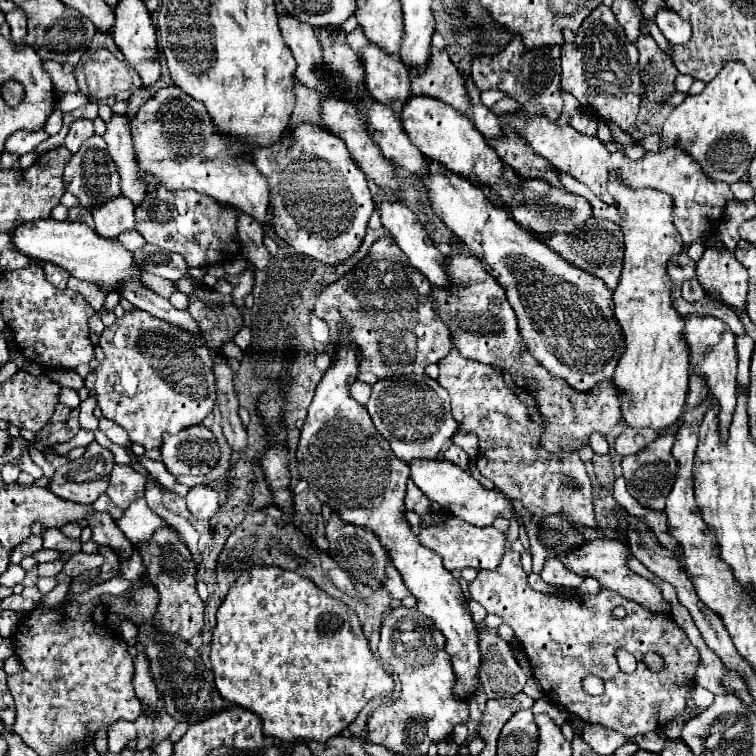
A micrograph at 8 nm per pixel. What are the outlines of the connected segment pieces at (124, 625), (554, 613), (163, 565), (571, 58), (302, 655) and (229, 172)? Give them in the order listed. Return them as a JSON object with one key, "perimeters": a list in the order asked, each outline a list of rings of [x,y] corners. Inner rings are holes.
{"perimeters":[[[[123,621],[119,626],[120,636],[127,642],[132,641],[136,638],[139,627],[131,621]]],[[[509,551],[503,555],[501,565],[495,571],[479,571],[477,579],[469,585],[469,595],[473,601],[481,603],[487,613],[499,615],[505,623],[509,623],[515,631],[515,637],[521,641],[523,651],[527,653],[533,675],[541,683],[543,695],[551,699],[553,703],[561,705],[575,717],[579,717],[585,723],[597,723],[607,729],[619,731],[627,737],[643,735],[649,731],[659,731],[667,725],[667,721],[681,713],[685,709],[685,701],[689,699],[691,689],[695,687],[695,669],[699,665],[699,653],[687,639],[685,631],[681,631],[673,621],[651,613],[649,609],[643,609],[639,603],[629,601],[621,597],[619,593],[613,593],[603,587],[603,591],[595,597],[591,595],[575,595],[571,599],[561,599],[555,595],[543,595],[539,591],[533,591],[527,585],[527,573],[521,567],[519,553]],[[617,605],[623,605],[627,615],[625,619],[615,619],[613,609]],[[615,649],[627,649],[637,659],[637,669],[633,673],[623,673],[615,659]],[[647,651],[657,651],[665,659],[665,671],[651,673],[647,665],[643,663],[643,655]],[[587,675],[597,675],[605,683],[605,693],[601,697],[593,697],[583,691],[581,681]]],[[[165,525],[153,533],[149,541],[137,543],[135,551],[139,551],[143,565],[147,569],[147,577],[155,585],[159,593],[159,607],[157,607],[157,625],[161,629],[169,629],[169,633],[177,633],[181,639],[191,639],[201,633],[203,629],[203,601],[197,595],[195,589],[195,561],[187,547],[187,543],[181,539],[181,535],[171,527]]],[[[599,5],[575,35],[565,35],[565,45],[561,47],[561,69],[561,87],[581,103],[583,113],[607,119],[619,125],[621,131],[631,129],[641,103],[637,47],[625,39],[623,29],[617,25],[615,15],[607,5]]],[[[255,565],[231,585],[217,611],[217,625],[211,639],[211,665],[221,697],[261,717],[263,735],[283,743],[325,743],[349,727],[367,701],[393,695],[393,679],[371,653],[357,615],[299,573],[277,571],[273,567]]],[[[177,85],[159,89],[139,109],[139,113],[131,125],[131,135],[133,135],[133,143],[135,143],[137,163],[141,165],[145,183],[151,183],[153,179],[157,179],[167,189],[195,189],[217,201],[233,205],[235,209],[255,217],[261,225],[269,223],[269,189],[265,185],[265,177],[261,177],[261,173],[257,173],[257,169],[251,161],[247,161],[245,157],[237,157],[237,153],[241,151],[239,145],[233,145],[233,141],[221,141],[221,137],[217,137],[217,133],[213,133],[213,123],[209,121],[205,105],[201,105],[199,101],[189,97]]]]}

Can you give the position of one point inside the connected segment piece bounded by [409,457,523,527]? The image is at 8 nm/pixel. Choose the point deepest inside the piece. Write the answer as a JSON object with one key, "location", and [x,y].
{"location":[456,490]}

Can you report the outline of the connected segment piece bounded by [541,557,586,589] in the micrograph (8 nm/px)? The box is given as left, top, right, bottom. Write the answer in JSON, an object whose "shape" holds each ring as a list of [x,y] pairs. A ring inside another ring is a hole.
{"shape":[[[553,557],[547,559],[543,571],[541,571],[541,577],[545,583],[549,585],[559,585],[559,587],[569,587],[569,589],[575,589],[579,587],[586,577],[577,577],[573,573],[565,573],[565,569],[561,569],[557,565],[557,561],[553,561]]]}

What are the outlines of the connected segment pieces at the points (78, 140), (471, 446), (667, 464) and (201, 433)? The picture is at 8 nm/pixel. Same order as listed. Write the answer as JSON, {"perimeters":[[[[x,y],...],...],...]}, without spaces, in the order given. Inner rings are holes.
{"perimeters":[[[[77,119],[77,121],[73,121],[73,123],[69,125],[69,133],[67,133],[67,137],[65,137],[65,147],[67,147],[71,153],[75,153],[75,151],[81,147],[81,143],[83,143],[85,139],[89,139],[91,135],[93,135],[93,121]]],[[[457,431],[451,439],[455,445],[459,445],[465,453],[470,457],[476,457],[478,455],[478,438],[473,433],[463,433],[463,431]]],[[[671,433],[657,437],[655,441],[651,441],[639,453],[621,459],[623,477],[627,481],[629,495],[633,495],[639,501],[639,505],[643,505],[647,509],[655,509],[655,511],[665,509],[665,499],[669,495],[669,489],[673,487],[673,477],[675,477],[675,471],[677,471],[677,461],[673,461],[673,455],[671,455],[673,441],[675,441],[675,437]]],[[[195,425],[183,429],[177,435],[165,433],[161,445],[163,465],[175,477],[179,475],[207,475],[221,457],[219,443],[215,435],[203,427]]]]}

